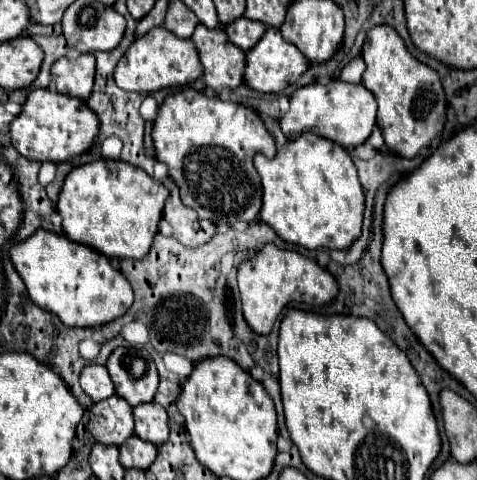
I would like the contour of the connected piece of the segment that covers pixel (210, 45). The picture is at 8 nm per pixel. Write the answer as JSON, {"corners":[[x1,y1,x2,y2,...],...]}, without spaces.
{"corners":[[197,25,191,41,195,43,203,63,203,79,207,87,219,93,221,89,235,89,243,83,245,51,229,43,225,29,207,29,205,25]]}

